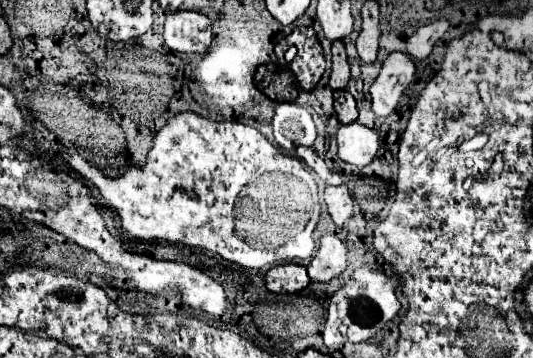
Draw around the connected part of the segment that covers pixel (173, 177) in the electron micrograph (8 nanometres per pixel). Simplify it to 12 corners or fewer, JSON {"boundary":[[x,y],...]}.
{"boundary":[[178,112],[108,178],[62,154],[134,238],[242,268],[306,266],[300,158]]}

